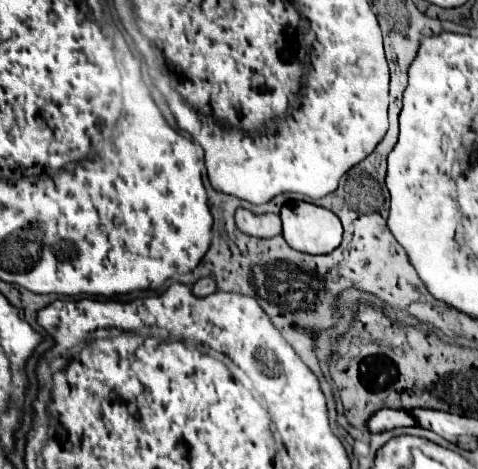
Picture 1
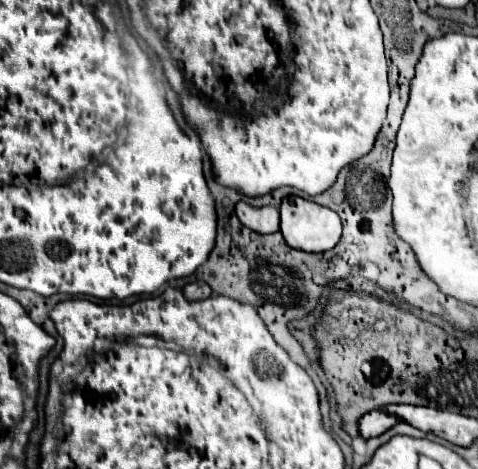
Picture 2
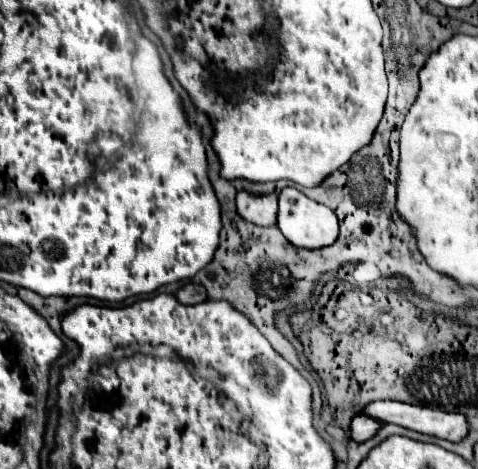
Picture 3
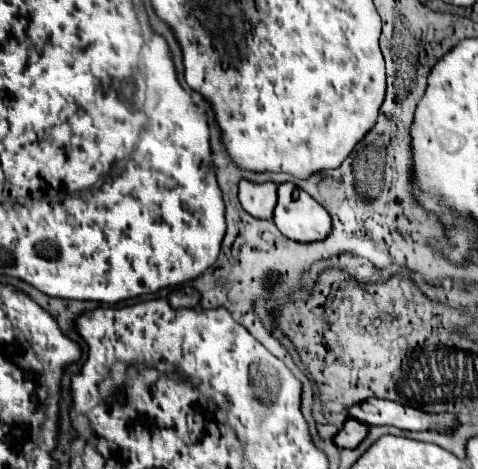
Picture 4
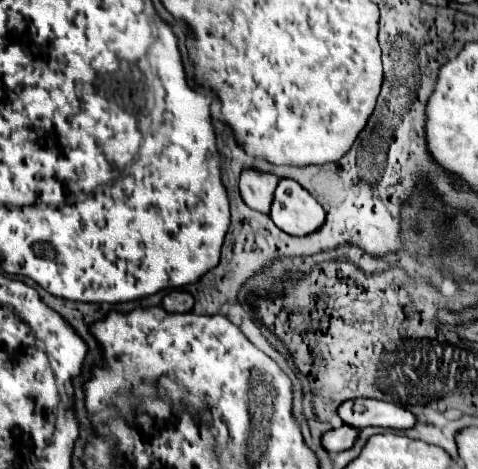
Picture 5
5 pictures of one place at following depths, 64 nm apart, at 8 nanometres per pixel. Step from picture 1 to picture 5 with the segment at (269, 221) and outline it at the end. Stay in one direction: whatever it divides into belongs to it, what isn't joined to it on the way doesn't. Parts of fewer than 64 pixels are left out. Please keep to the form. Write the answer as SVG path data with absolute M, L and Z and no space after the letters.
M244 168L240 176L240 194L250 208L256 208L258 212L268 212L276 184L278 178L274 174Z

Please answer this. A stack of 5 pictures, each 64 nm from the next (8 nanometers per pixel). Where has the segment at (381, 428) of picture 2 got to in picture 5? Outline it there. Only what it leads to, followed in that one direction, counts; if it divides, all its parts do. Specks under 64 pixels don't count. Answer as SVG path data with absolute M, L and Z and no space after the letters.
M346 424L338 430L328 430L324 436L322 436L322 448L326 452L342 452L342 450L348 450L354 440L358 436L358 430L356 428L348 428Z

